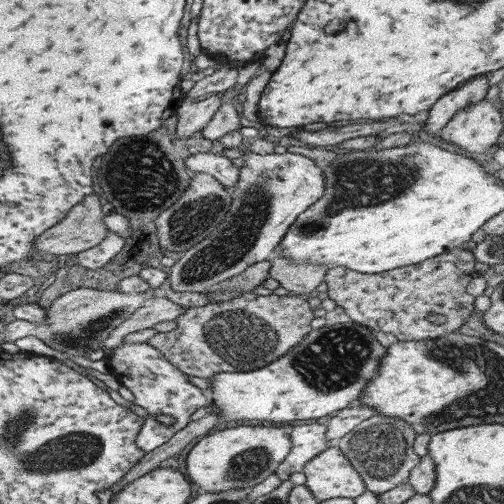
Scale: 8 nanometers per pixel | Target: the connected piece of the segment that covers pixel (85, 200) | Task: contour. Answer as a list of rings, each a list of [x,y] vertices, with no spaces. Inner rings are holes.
[[[95,194],[85,195],[67,211],[67,214],[57,224],[47,228],[47,231],[43,232],[41,236],[35,237],[33,249],[43,252],[45,255],[74,256],[76,253],[83,252],[83,250],[93,248],[109,232],[103,225],[103,221],[101,221],[102,217],[101,207],[97,202],[97,198],[95,198]]]

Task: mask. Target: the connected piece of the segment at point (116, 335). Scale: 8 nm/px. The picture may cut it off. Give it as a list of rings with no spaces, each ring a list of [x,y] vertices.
[[[154,297],[145,306],[136,309],[131,317],[123,320],[113,332],[103,340],[103,348],[114,348],[122,338],[132,332],[152,327],[155,323],[174,321],[186,309],[171,303],[166,298]]]

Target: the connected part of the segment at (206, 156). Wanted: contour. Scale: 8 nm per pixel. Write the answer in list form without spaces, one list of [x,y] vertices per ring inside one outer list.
[[[195,153],[184,160],[184,167],[191,175],[202,172],[212,176],[225,189],[232,189],[238,177],[238,168],[220,153]]]

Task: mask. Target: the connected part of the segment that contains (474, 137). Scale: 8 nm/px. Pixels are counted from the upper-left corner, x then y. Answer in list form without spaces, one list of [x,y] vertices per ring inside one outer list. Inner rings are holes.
[[[483,98],[459,109],[437,135],[467,154],[478,155],[496,143],[502,130],[499,107],[493,106],[492,100],[485,101]]]

